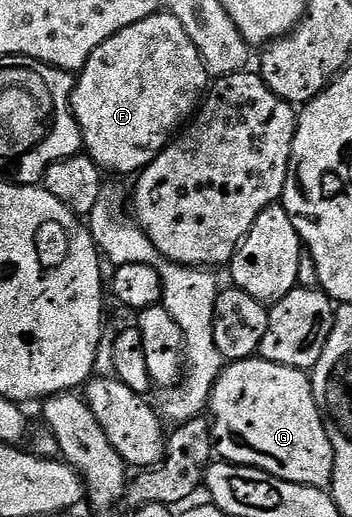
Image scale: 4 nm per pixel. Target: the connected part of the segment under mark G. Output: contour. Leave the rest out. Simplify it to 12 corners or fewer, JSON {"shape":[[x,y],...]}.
{"shape":[[231,362],[208,407],[223,462],[329,487],[305,370]]}

